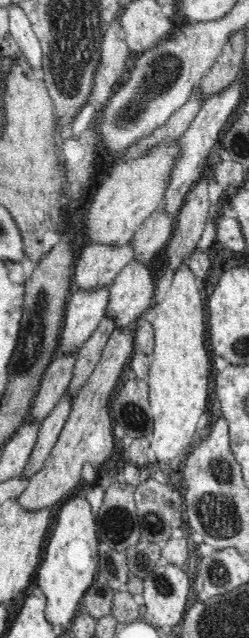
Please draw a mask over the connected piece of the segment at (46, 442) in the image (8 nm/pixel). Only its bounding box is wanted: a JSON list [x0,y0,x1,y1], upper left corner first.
[20,395,72,478]

